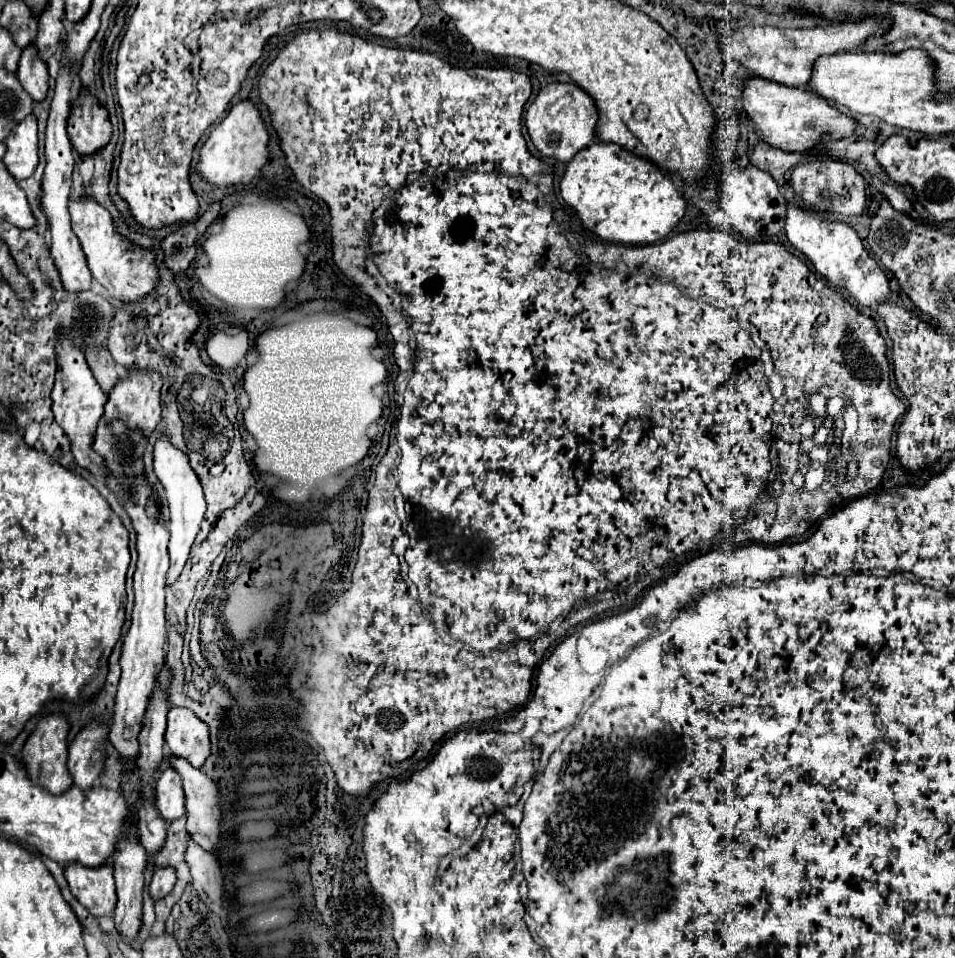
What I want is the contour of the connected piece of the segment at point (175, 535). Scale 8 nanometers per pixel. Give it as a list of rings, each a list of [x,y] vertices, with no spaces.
[[[161,434],[157,444],[155,444],[153,468],[155,468],[155,476],[159,478],[159,482],[165,488],[167,506],[169,506],[169,518],[171,518],[171,522],[169,522],[169,532],[171,532],[171,540],[169,540],[171,568],[167,572],[167,584],[171,584],[171,582],[177,580],[177,576],[181,574],[181,570],[185,566],[185,560],[187,560],[187,556],[191,552],[193,540],[195,540],[195,536],[199,532],[199,526],[203,522],[203,516],[205,516],[205,510],[207,510],[207,502],[205,502],[203,486],[201,486],[197,474],[193,472],[193,468],[189,464],[189,456],[181,448],[173,446],[165,434]]]

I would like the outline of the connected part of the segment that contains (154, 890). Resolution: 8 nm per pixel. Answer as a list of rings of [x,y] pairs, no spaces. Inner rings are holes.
[[[165,866],[165,868],[157,868],[153,878],[151,878],[151,886],[149,886],[149,892],[151,892],[151,898],[153,900],[159,900],[159,898],[165,898],[173,886],[175,886],[175,870],[171,866]]]

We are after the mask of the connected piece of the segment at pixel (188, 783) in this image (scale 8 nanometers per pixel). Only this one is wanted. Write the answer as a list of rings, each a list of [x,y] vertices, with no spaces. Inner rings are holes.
[[[167,754],[167,760],[169,760],[169,764],[183,778],[185,808],[187,808],[187,832],[205,850],[215,850],[217,848],[217,842],[219,842],[219,820],[221,820],[221,808],[219,808],[219,798],[217,798],[217,786],[215,786],[215,782],[209,776],[205,776],[199,768],[191,766],[185,758]]]

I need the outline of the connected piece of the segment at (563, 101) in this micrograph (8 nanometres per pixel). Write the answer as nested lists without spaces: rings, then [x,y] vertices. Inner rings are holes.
[[[549,84],[541,88],[537,98],[525,112],[525,126],[535,148],[553,160],[569,162],[579,150],[589,146],[597,124],[597,108],[593,100],[577,84]]]

